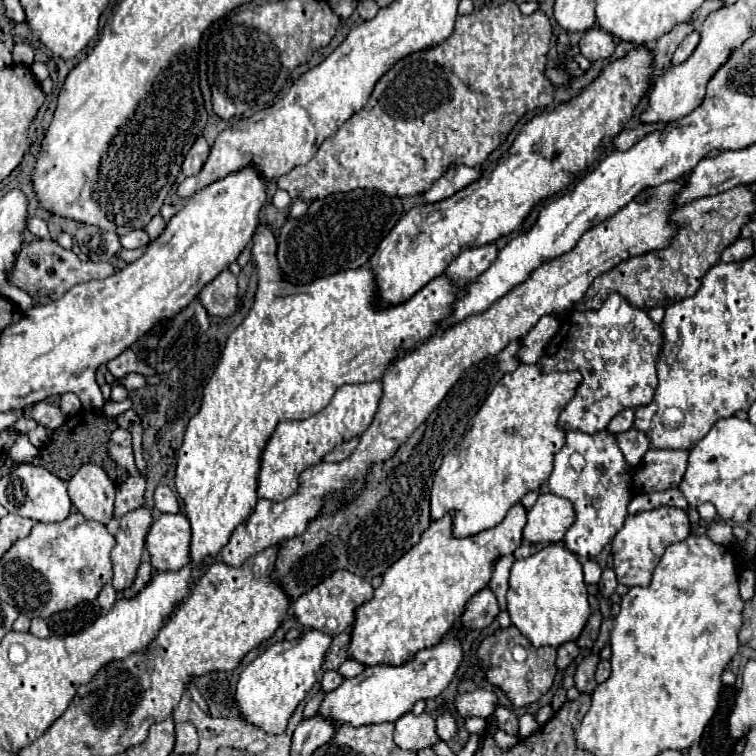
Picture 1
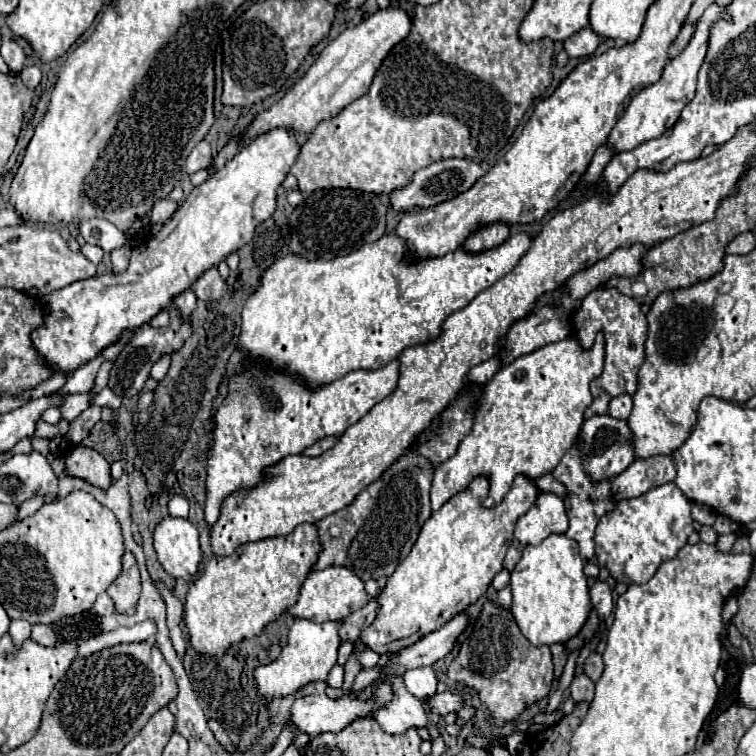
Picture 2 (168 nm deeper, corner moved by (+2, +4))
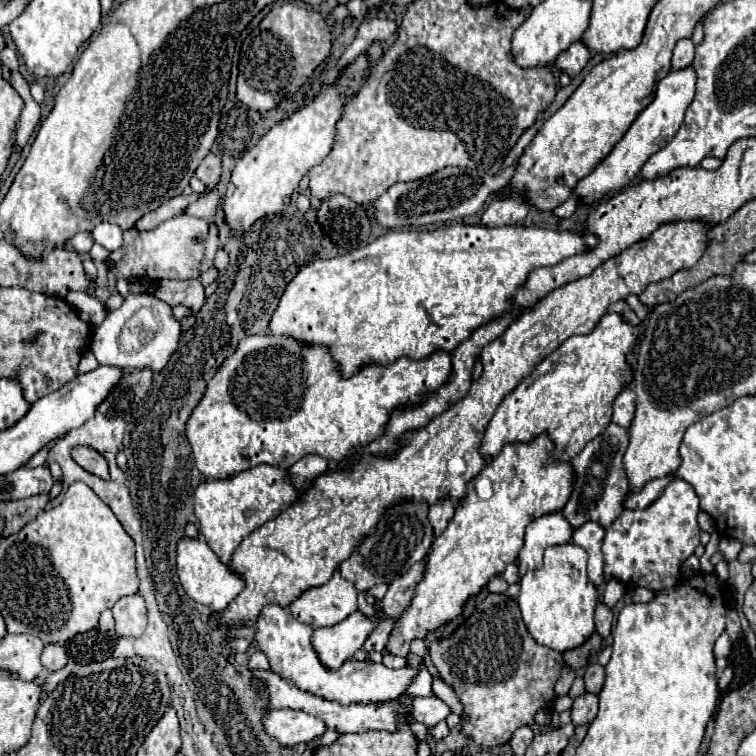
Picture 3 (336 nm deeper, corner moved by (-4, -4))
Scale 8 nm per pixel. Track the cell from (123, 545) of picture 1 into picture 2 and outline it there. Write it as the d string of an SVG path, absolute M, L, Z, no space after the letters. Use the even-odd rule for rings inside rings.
M130 550L122 554L120 578L116 578L106 592L114 600L116 612L122 612L122 614L134 612L134 604L138 602L138 596L140 596L140 570L138 570L136 556Z

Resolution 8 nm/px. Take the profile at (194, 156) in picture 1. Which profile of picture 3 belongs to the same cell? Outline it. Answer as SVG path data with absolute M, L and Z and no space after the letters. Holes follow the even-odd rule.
M208 154L200 166L196 168L196 176L206 184L206 186L216 186L218 180L220 180L220 170L222 170L222 164L220 164L220 156L218 154Z

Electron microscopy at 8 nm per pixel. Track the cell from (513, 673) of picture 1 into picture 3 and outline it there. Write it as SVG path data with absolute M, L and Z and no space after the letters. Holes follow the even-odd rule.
M488 594L482 602L476 604L474 614L466 618L448 638L434 640L430 644L430 656L440 678L450 688L454 688L464 706L462 716L466 716L468 720L466 724L462 722L462 732L478 746L492 748L506 744L514 734L514 730L524 724L530 726L536 734L544 730L544 726L538 726L534 722L534 714L542 708L550 708L556 698L554 682L558 680L560 670L564 666L562 654L536 644L536 640L530 636L530 632L522 622L516 600L512 600L508 594Z

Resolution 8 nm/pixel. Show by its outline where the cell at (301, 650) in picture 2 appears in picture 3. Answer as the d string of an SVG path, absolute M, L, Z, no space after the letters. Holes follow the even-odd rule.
M374 600L374 616L364 616L360 610L352 612L342 622L330 628L316 628L312 636L312 644L326 668L340 668L356 650L360 650L366 638L372 634L376 624L384 620L386 614L382 612L382 604Z

